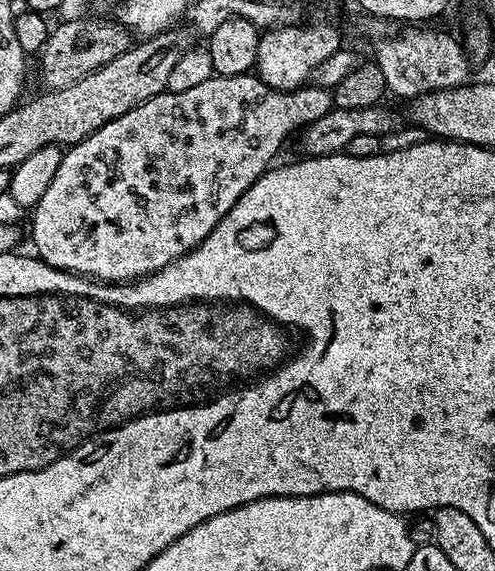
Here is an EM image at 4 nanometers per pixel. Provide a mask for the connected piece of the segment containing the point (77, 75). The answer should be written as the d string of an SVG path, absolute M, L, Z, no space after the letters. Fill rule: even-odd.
M85 17L74 22L57 23L52 29L46 44L40 53L40 74L47 91L64 89L74 85L95 72L102 65L107 65L114 58L127 51L132 46L132 34L119 21L94 20Z

